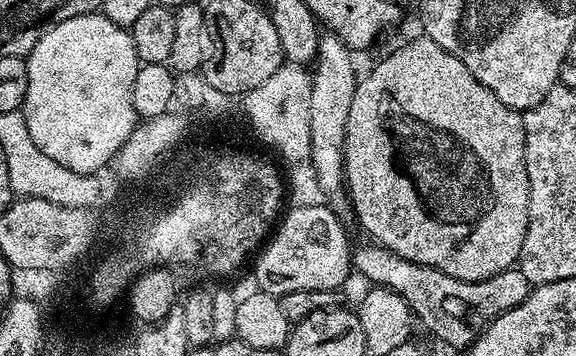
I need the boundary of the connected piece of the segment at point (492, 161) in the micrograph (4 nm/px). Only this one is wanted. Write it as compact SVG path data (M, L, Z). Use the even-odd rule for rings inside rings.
M427 38L412 40L401 48L384 56L372 69L368 76L359 77L354 90L354 102L350 102L350 114L346 118L346 138L344 139L344 186L346 200L352 203L352 212L361 226L369 232L371 239L394 254L406 258L415 264L430 266L434 270L442 270L442 274L450 274L459 280L473 284L486 278L494 278L494 274L502 274L513 267L520 259L522 242L526 238L528 225L528 175L526 174L526 158L524 157L524 117L510 106L498 102L454 54L442 50L438 42Z

